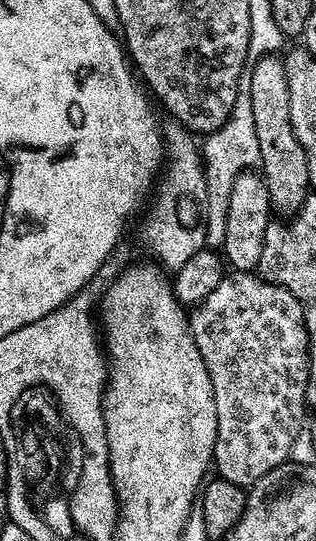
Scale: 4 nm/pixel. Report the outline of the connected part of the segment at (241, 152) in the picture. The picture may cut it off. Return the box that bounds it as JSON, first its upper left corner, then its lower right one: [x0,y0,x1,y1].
[202,63,261,250]

